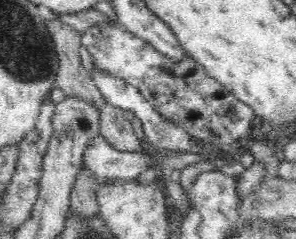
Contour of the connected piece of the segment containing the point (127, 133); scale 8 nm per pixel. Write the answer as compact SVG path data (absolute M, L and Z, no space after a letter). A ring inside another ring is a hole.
M105 104L101 107L98 134L113 149L121 152L143 151L141 141L133 132L131 122L123 116L123 110Z

